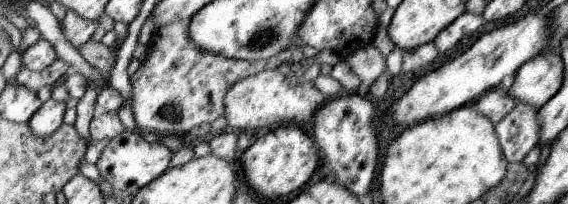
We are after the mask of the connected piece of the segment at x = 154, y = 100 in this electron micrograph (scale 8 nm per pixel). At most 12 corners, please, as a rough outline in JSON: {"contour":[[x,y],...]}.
{"contour":[[188,19],[153,31],[129,77],[143,132],[179,136],[224,116],[238,80],[292,63],[202,52]]}

